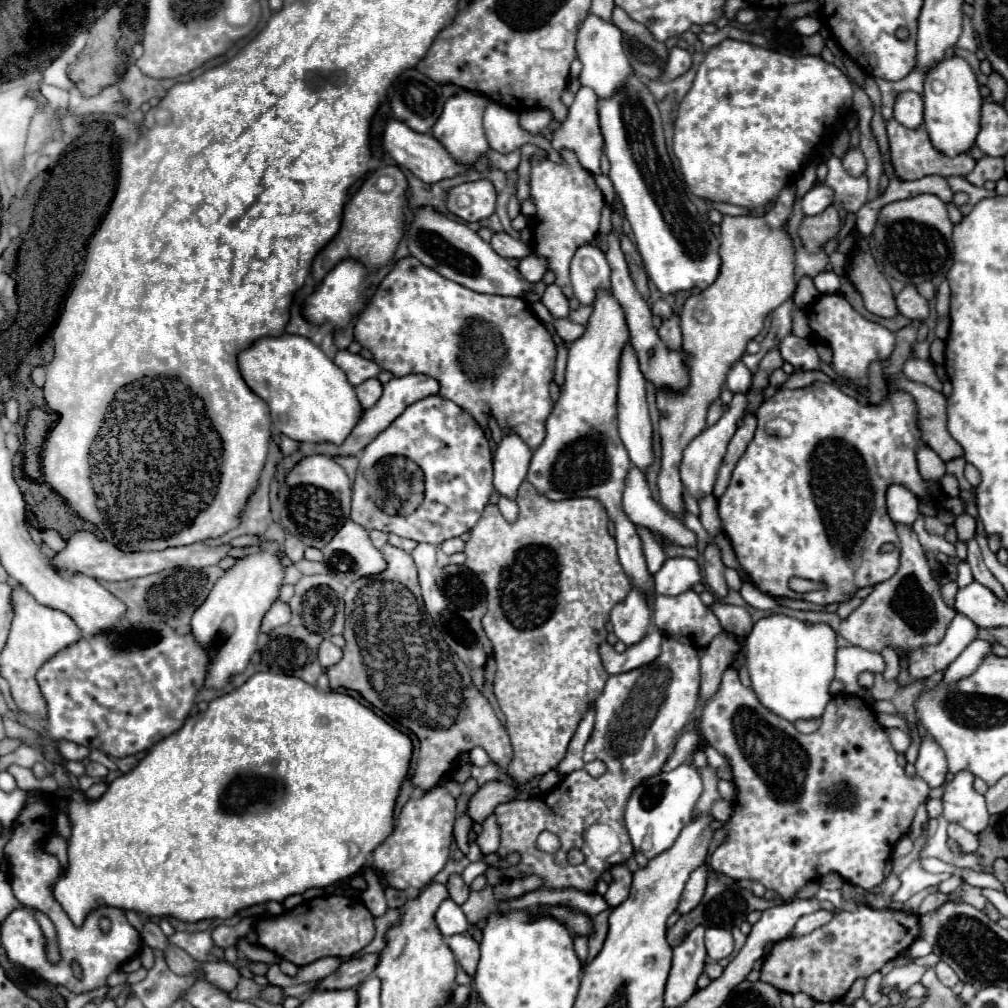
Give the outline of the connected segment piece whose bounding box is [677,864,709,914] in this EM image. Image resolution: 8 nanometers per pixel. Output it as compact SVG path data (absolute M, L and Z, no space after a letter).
M701 864L695 872L691 872L691 876L687 880L687 886L683 890L683 896L681 896L677 912L687 914L687 912L691 912L695 908L695 904L699 904L699 900L703 898L703 892L705 892L707 874L709 874L709 866L707 864Z

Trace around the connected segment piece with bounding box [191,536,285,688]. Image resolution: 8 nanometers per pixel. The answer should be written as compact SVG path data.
M259 536L259 550L237 558L237 562L225 570L215 582L207 600L195 610L191 620L191 632L211 652L211 672L205 686L223 688L231 676L243 672L257 650L259 626L265 612L275 604L279 588L285 578L285 564L279 558L279 542Z

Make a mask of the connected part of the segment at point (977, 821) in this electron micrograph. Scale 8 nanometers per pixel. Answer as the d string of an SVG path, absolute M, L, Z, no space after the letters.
M959 772L955 780L945 784L943 818L961 824L965 830L979 834L989 822L989 812L981 794L973 790L973 774Z

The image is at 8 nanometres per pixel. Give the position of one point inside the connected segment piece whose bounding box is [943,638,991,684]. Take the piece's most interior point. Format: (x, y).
(972, 656)

